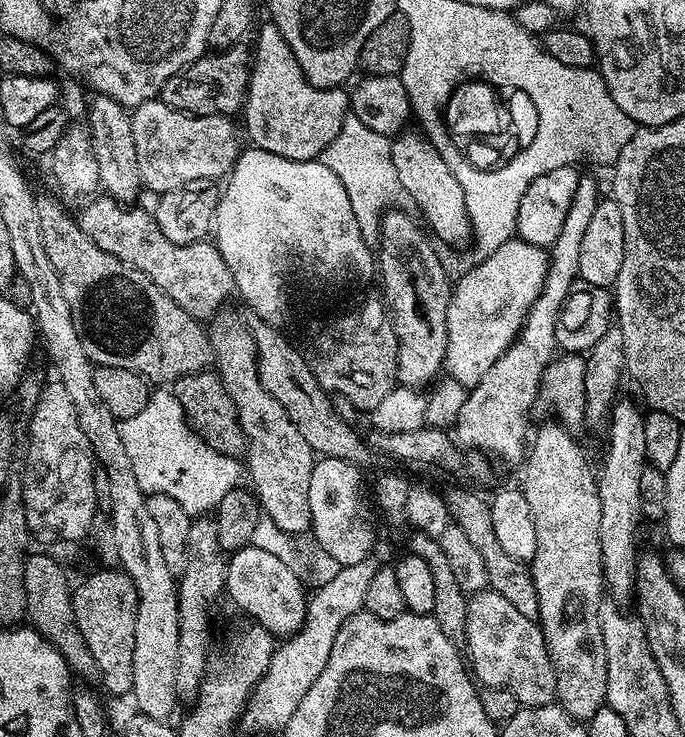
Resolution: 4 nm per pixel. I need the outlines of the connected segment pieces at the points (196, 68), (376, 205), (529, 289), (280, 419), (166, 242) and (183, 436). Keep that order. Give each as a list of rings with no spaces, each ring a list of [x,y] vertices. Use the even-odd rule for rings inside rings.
[[[244,46],[225,48],[211,54],[199,56],[178,74],[166,78],[158,99],[166,106],[180,112],[190,112],[194,116],[227,116],[239,113],[248,97],[248,73],[250,52]]]
[[[349,114],[344,117],[342,130],[338,130],[338,138],[326,146],[322,162],[338,174],[338,182],[346,188],[354,218],[358,218],[358,230],[362,230],[362,238],[370,246],[379,245],[381,216],[402,200],[398,173],[394,171],[392,161],[392,140],[372,132],[370,126],[362,126],[356,116]]]
[[[513,238],[498,246],[498,250],[494,250],[489,256],[476,262],[480,264],[474,265],[457,284],[455,281],[446,310],[448,345],[444,355],[444,368],[447,375],[462,382],[464,388],[473,388],[475,384],[482,382],[482,374],[486,374],[486,370],[490,370],[490,366],[494,366],[494,362],[502,358],[504,351],[515,342],[520,327],[546,282],[548,257],[549,253],[545,249],[527,244],[525,240]]]
[[[224,310],[211,321],[207,334],[212,343],[215,371],[238,410],[238,422],[244,431],[248,456],[246,476],[252,479],[251,487],[260,501],[263,515],[272,519],[274,525],[284,532],[307,533],[312,527],[310,474],[317,462],[310,442],[306,442],[298,426],[290,422],[290,414],[282,410],[278,398],[274,398],[274,394],[262,386],[256,365],[256,340],[252,337],[249,325],[244,325],[234,313]]]
[[[107,194],[89,199],[84,206],[78,212],[78,223],[86,235],[102,246],[106,254],[114,254],[114,258],[142,270],[158,290],[174,298],[174,302],[178,302],[178,306],[195,320],[211,321],[221,311],[220,303],[228,295],[233,295],[232,275],[215,243],[207,239],[193,244],[170,242],[170,238],[158,230],[158,222],[149,209],[147,212],[137,206],[125,206]]]
[[[170,390],[153,391],[140,414],[119,421],[119,433],[139,488],[148,496],[164,493],[174,498],[188,515],[213,511],[241,481],[241,461],[214,450],[201,439],[189,426],[181,403]]]

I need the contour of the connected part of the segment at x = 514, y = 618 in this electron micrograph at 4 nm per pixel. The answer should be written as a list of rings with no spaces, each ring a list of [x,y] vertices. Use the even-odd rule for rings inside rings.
[[[492,589],[473,593],[467,604],[466,626],[464,627],[464,650],[471,675],[484,688],[501,688],[510,694],[525,708],[546,706],[556,700],[556,671],[539,623],[519,613],[502,594]]]

